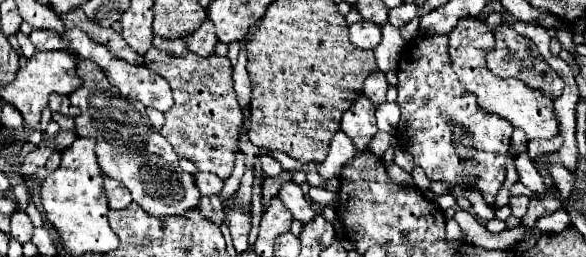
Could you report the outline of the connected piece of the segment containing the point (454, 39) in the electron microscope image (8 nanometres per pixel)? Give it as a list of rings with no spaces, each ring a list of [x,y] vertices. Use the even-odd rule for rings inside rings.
[[[463,17],[455,25],[455,29],[449,33],[449,57],[453,63],[453,69],[461,81],[461,85],[477,97],[479,107],[483,107],[487,113],[501,115],[503,119],[511,121],[513,127],[525,131],[527,139],[551,139],[557,135],[557,119],[553,115],[553,101],[543,97],[539,91],[523,85],[519,79],[501,79],[495,77],[487,69],[487,55],[495,49],[495,33],[493,27],[479,21],[477,17]]]

